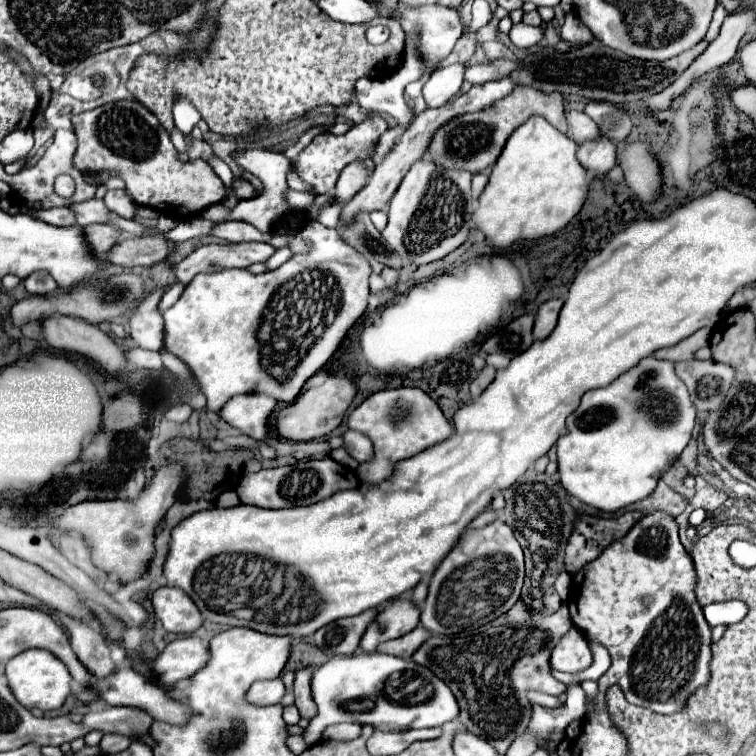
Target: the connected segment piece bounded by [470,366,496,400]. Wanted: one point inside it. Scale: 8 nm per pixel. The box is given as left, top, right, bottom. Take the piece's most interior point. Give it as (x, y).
(484, 379)

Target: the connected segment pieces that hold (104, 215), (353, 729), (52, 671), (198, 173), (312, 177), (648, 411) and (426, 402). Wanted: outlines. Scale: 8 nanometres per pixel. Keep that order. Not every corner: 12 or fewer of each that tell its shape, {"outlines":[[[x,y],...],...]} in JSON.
{"outlines":[[[104,200],[70,206],[78,226],[110,224]],[[334,724],[324,730],[324,738],[348,742],[362,726]],[[34,648],[6,666],[26,708],[56,710],[72,692],[66,664]],[[136,100],[80,114],[74,166],[116,170],[134,202],[174,220],[228,192],[204,160],[178,160]],[[366,118],[346,134],[320,134],[298,156],[297,174],[326,194],[348,162],[366,158],[388,130]],[[674,362],[588,390],[556,442],[564,490],[650,496],[690,442]],[[420,388],[366,398],[348,426],[372,438],[366,484],[452,436]]]}

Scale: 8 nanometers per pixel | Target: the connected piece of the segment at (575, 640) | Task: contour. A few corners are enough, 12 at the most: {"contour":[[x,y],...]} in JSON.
{"contour":[[578,628],[552,648],[550,666],[578,674],[592,664],[586,636]]}

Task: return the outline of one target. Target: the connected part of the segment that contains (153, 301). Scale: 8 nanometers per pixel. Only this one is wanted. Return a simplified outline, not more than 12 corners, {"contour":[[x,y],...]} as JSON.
{"contour":[[164,290],[142,300],[130,318],[130,338],[160,350],[164,320],[158,302]]}

